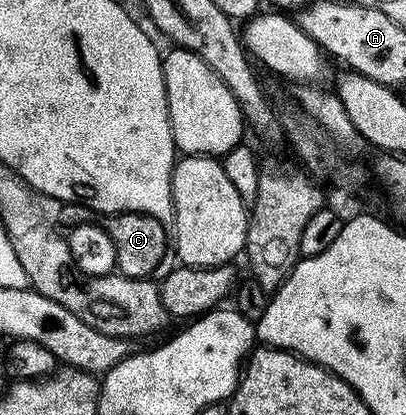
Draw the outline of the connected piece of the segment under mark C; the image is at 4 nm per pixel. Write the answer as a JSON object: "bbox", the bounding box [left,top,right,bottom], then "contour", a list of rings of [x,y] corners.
{"bbox":[56,203,170,279],"contour":[[[82,203],[61,204],[56,211],[59,228],[69,231],[82,223],[96,223],[107,231],[114,243],[117,272],[129,279],[149,278],[161,265],[167,249],[170,249],[170,235],[167,226],[151,215],[138,212],[109,212],[99,215]]]}

